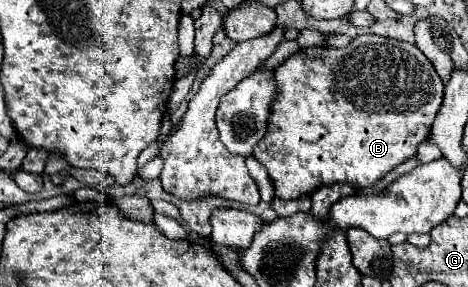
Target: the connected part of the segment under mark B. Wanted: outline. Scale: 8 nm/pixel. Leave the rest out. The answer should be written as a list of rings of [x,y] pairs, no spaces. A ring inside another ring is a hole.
[[[360,35],[356,37],[348,47],[342,49],[334,49],[334,47],[310,47],[310,49],[300,49],[298,53],[294,53],[292,57],[288,57],[280,67],[274,69],[274,77],[278,81],[278,99],[272,105],[272,115],[268,121],[268,133],[266,137],[256,145],[254,149],[254,157],[266,165],[270,179],[274,183],[276,189],[276,197],[280,199],[298,199],[298,197],[306,197],[310,193],[314,193],[316,189],[324,187],[324,185],[332,185],[332,183],[348,183],[354,189],[362,189],[362,187],[372,187],[376,185],[382,177],[386,177],[396,165],[404,163],[410,157],[416,157],[416,149],[420,145],[420,141],[426,141],[430,137],[430,129],[432,129],[432,121],[442,105],[442,97],[444,97],[444,83],[440,81],[440,75],[434,73],[432,63],[428,61],[428,57],[424,57],[420,53],[420,49],[412,43],[406,41],[396,41],[396,39],[386,39],[386,37],[378,37],[378,35]]]

